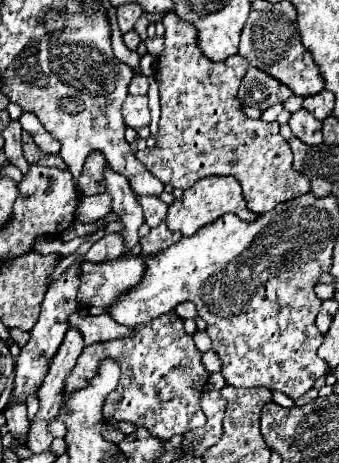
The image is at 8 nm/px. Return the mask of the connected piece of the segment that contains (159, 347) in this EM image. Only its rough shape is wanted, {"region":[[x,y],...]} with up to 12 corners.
{"region":[[175,312],[85,346],[65,396],[113,356],[105,420],[163,440],[205,426],[209,372]]}

